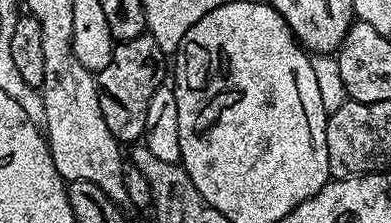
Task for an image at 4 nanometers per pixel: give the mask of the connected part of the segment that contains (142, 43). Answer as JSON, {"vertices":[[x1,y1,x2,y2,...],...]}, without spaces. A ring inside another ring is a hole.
{"vertices":[[149,34,116,43,115,53,109,66,105,66,105,70,97,73,97,83,101,93,99,97,101,114,105,118,105,126,109,126,116,140,139,142,144,139,147,130,145,114,149,106,149,98,153,98,153,94,164,87,166,80,163,79,166,76,168,79,168,57]]}

